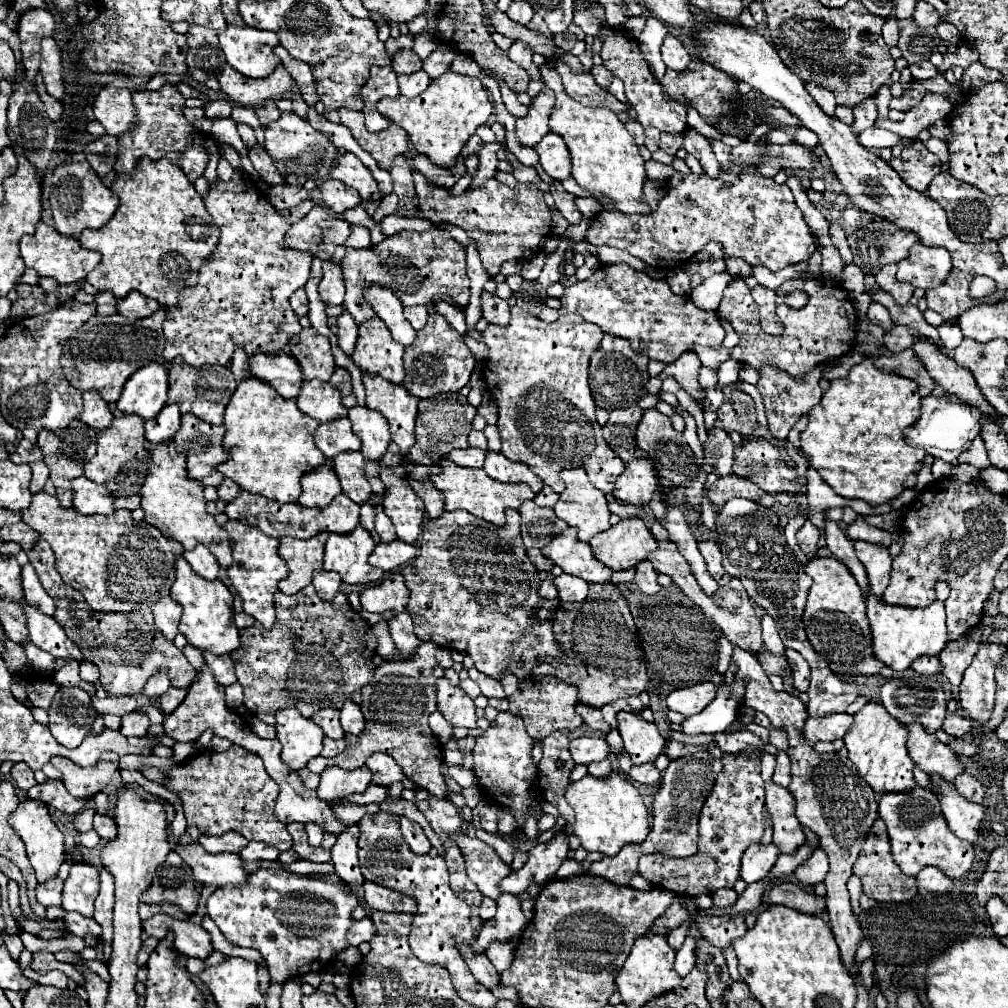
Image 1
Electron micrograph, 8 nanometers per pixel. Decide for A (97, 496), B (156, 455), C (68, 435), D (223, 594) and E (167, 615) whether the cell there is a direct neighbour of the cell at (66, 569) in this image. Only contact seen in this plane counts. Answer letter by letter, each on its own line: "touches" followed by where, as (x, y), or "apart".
A: touches (91, 514)
B: touches (164, 535)
C: touches (60, 505)
D: touches (175, 573)
E: touches (159, 599)

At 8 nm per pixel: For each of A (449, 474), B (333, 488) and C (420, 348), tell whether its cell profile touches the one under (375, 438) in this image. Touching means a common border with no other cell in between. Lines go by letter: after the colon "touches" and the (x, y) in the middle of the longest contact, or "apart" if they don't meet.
A: apart
B: apart
C: apart

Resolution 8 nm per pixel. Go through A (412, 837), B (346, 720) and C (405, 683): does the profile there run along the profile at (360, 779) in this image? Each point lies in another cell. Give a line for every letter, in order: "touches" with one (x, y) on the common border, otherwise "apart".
A: apart
B: apart
C: touches (341, 767)

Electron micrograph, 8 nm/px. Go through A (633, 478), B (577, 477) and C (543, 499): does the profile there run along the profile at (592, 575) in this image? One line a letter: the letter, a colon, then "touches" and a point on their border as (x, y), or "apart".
A: apart
B: touches (578, 536)
C: apart

